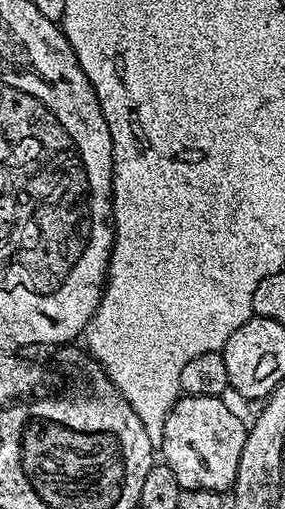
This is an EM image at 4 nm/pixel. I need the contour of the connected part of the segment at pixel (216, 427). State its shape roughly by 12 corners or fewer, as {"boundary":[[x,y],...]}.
{"boundary":[[182,396],[160,454],[184,490],[226,492],[247,423],[221,397]]}

